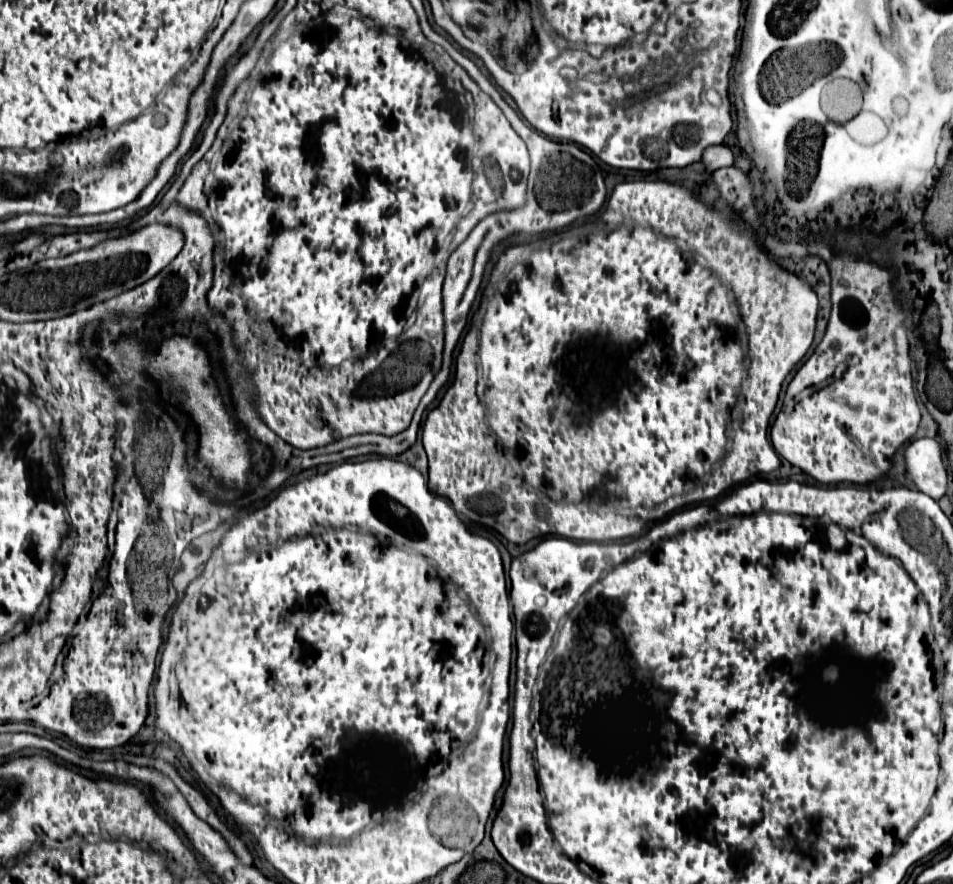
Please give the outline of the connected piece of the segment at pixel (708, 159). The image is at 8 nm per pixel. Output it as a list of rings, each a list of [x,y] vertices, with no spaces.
[[[725,145],[707,147],[707,149],[703,151],[701,163],[705,165],[705,169],[707,169],[709,173],[713,173],[715,169],[731,167],[731,165],[733,165],[733,153],[731,153],[731,149],[729,149],[729,147],[725,147]]]

